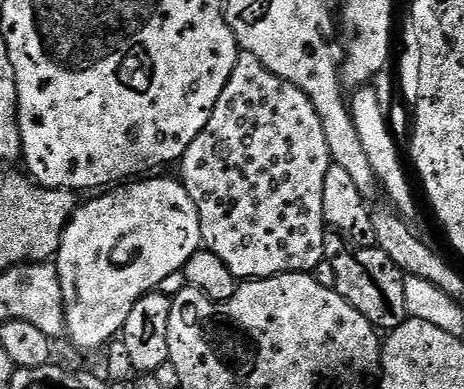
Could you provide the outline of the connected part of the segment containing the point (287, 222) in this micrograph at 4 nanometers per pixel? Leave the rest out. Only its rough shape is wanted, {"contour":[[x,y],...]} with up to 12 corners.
{"contour":[[241,52],[180,158],[237,282],[325,260],[322,119]]}

